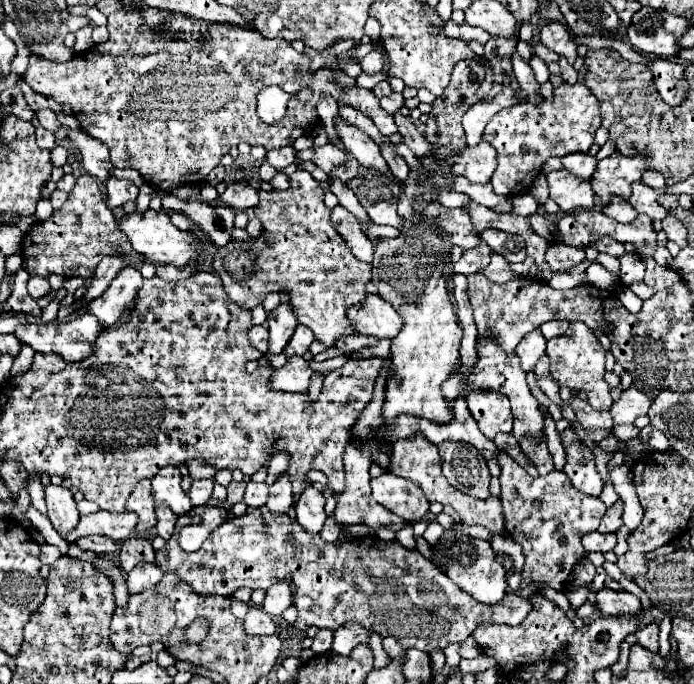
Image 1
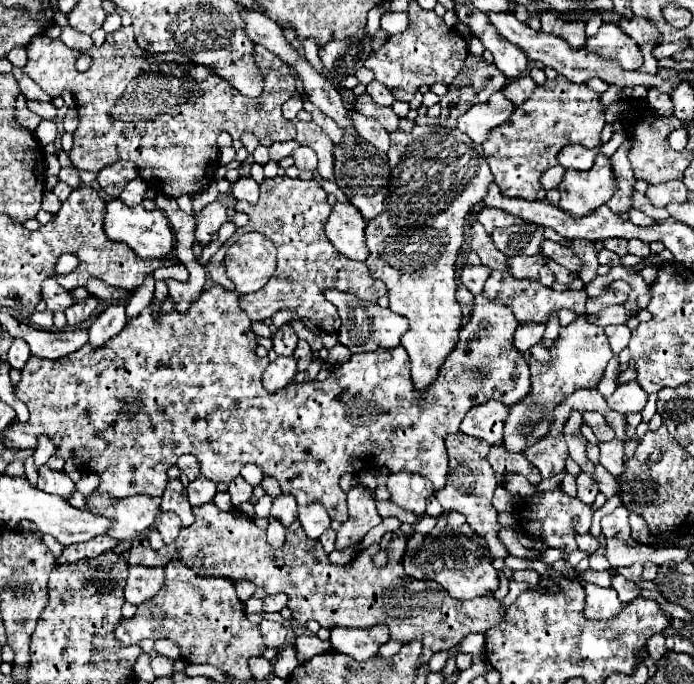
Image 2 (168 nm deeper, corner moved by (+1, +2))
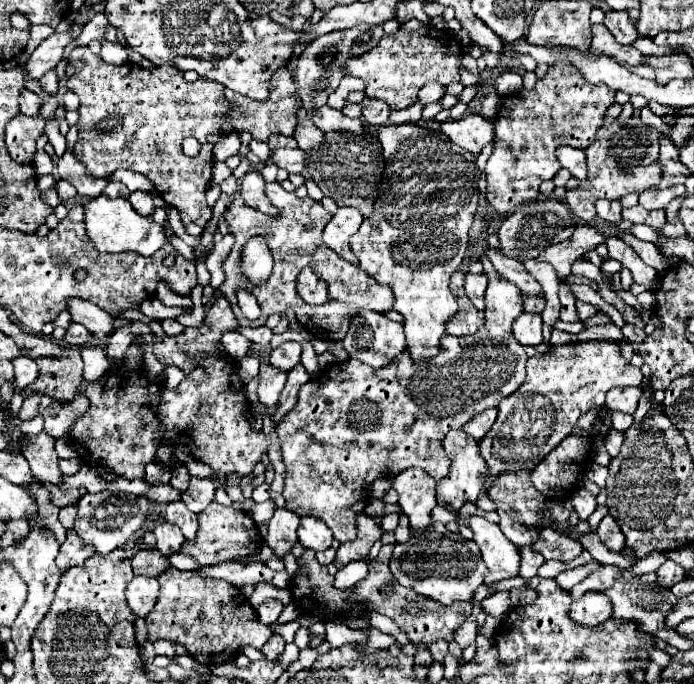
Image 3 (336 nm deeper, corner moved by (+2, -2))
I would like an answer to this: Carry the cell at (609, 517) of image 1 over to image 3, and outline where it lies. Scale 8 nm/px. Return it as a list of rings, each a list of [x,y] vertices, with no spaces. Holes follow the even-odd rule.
[[[606,515],[602,519],[602,523],[598,527],[598,537],[610,551],[620,551],[624,547],[624,535],[612,515]]]

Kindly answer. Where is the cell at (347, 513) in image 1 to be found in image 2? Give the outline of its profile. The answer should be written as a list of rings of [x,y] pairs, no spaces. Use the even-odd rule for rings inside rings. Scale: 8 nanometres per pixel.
[[[353,475],[353,481],[355,483],[347,493],[349,519],[345,523],[341,523],[341,527],[337,531],[337,541],[335,541],[337,549],[345,549],[345,547],[361,541],[369,529],[373,529],[375,525],[381,523],[381,515],[377,511],[373,491],[361,483],[359,475]]]

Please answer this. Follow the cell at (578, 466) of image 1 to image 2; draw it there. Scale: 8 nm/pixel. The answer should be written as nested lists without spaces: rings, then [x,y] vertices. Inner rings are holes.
[[[581,471],[577,475],[577,499],[581,499],[583,503],[593,503],[597,493],[599,493],[599,487],[597,487],[595,479]]]

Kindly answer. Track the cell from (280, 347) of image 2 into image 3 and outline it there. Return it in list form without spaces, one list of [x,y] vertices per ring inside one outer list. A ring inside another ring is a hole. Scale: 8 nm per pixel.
[[[294,341],[282,343],[278,349],[272,351],[270,363],[280,371],[286,371],[286,373],[292,371],[292,367],[300,363],[300,343],[294,343]]]

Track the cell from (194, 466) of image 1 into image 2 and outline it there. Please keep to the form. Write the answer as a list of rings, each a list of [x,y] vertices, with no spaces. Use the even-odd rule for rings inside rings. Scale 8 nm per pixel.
[[[181,455],[181,459],[177,461],[177,465],[179,465],[179,469],[181,469],[189,479],[195,479],[195,477],[201,473],[199,461],[197,461],[193,455]]]

